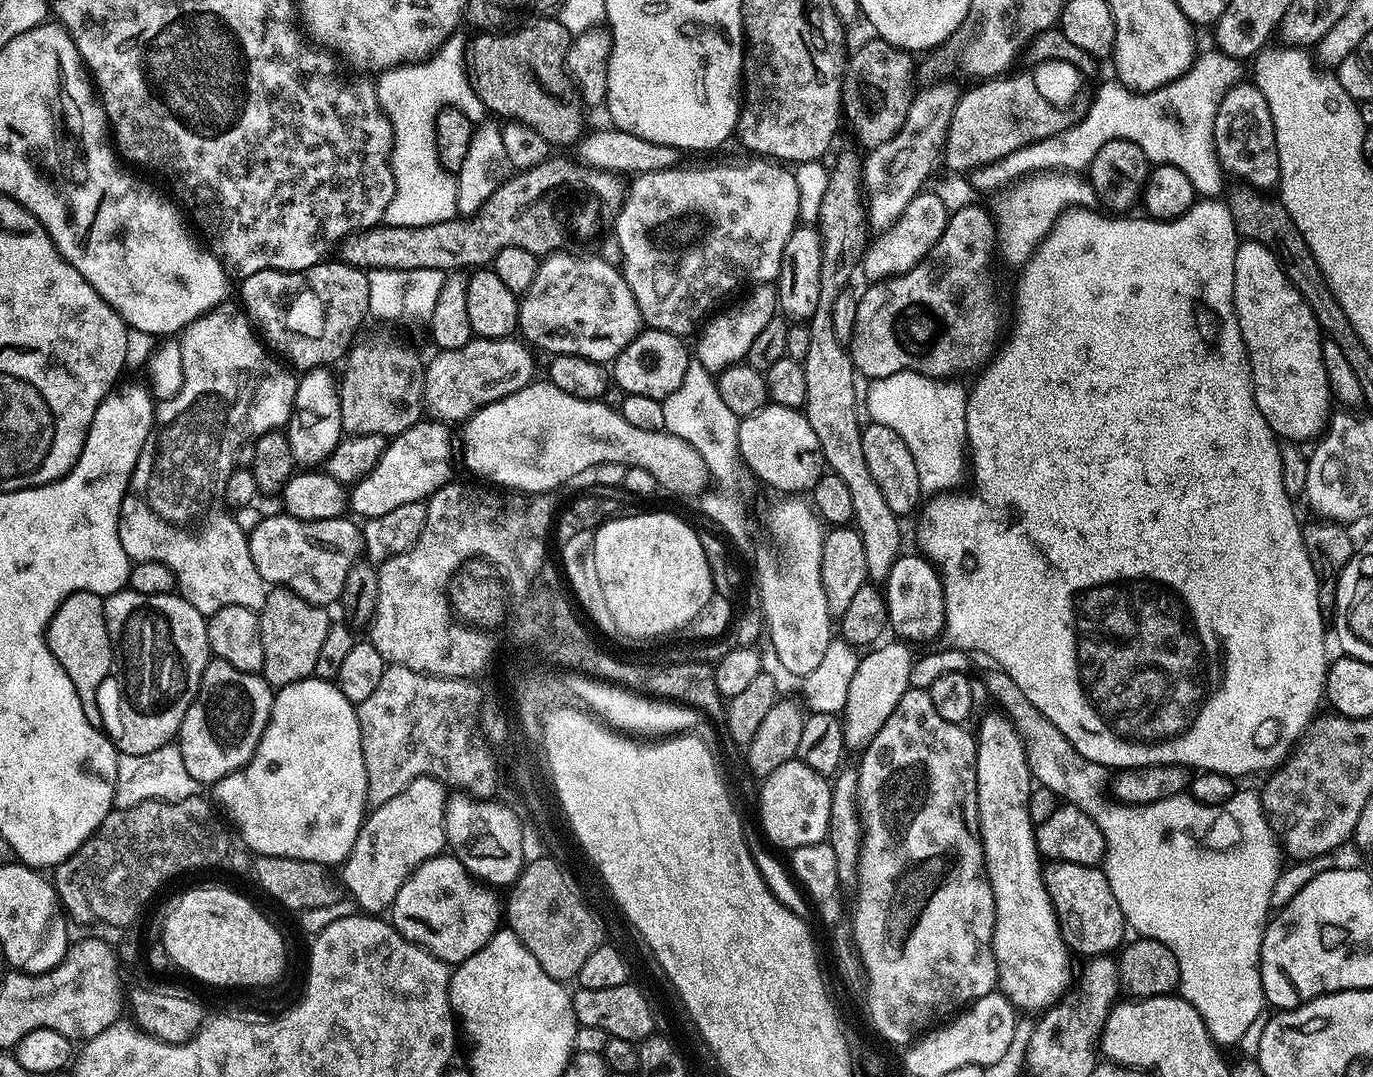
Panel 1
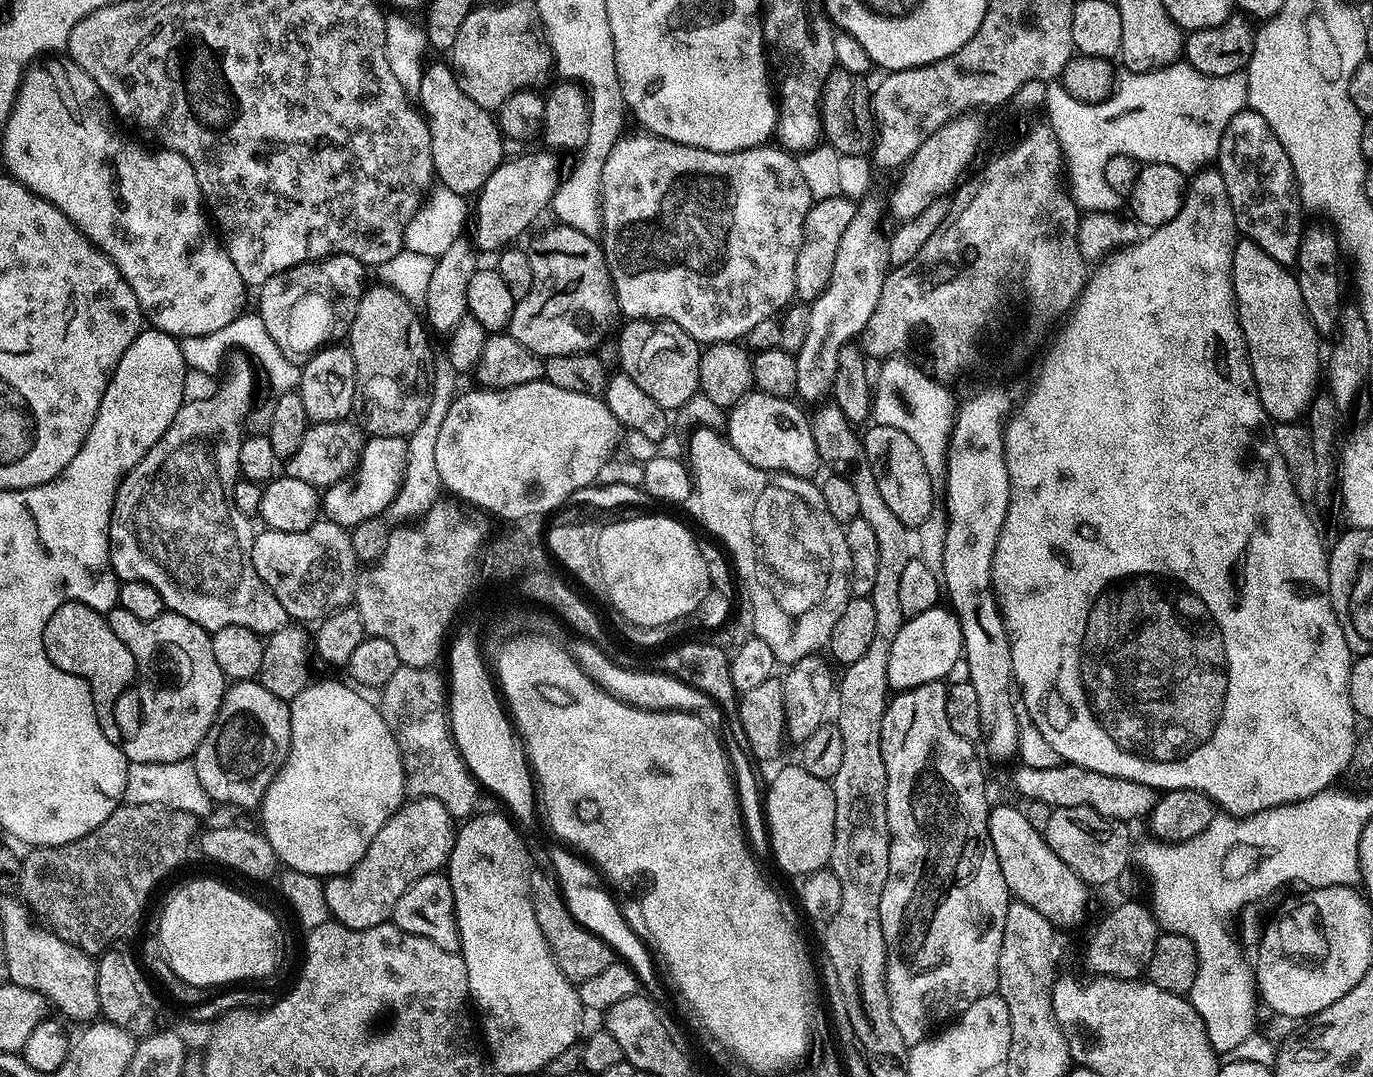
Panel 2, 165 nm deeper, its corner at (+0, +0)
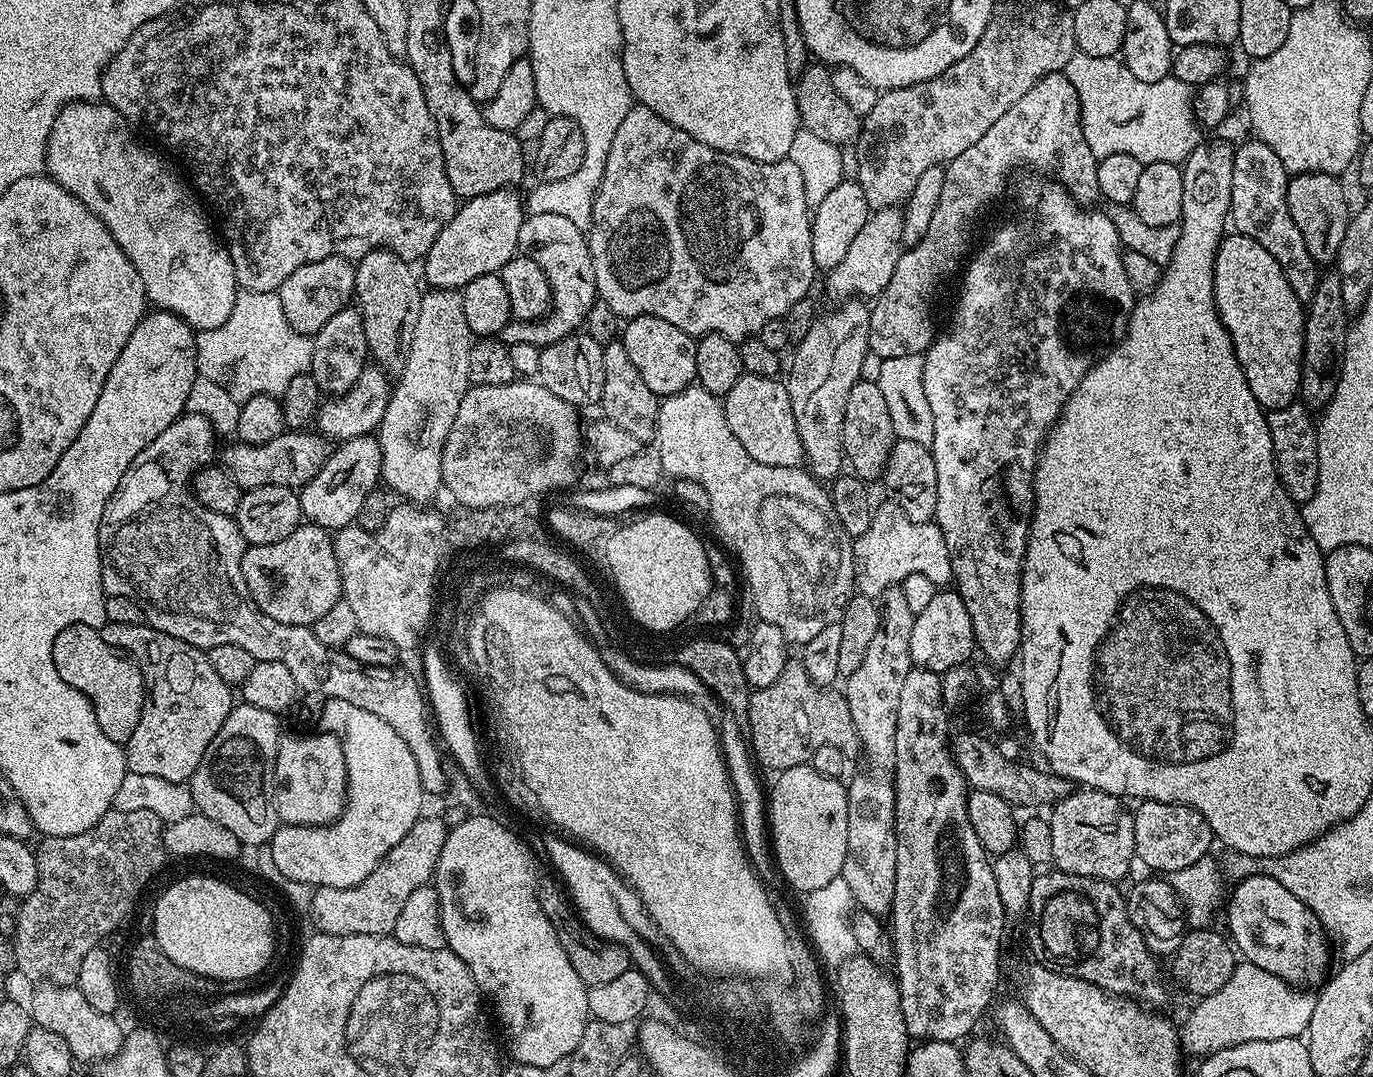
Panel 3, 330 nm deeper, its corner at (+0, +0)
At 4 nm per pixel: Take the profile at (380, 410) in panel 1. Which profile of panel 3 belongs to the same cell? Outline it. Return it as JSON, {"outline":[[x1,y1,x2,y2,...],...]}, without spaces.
{"outline":[[379,248,355,261,356,290,355,303,362,314,366,330,368,355,385,373,399,374,404,371,410,350,410,338,422,310,422,284,412,273,413,265,398,258,398,254,387,248]]}

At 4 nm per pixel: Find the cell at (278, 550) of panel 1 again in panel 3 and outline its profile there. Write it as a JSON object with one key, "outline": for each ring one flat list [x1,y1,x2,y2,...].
{"outline":[[307,522,301,523,294,534,282,538,282,542,245,547,242,578,248,587,249,596,264,592,266,615,274,618,274,622,310,626,342,598,338,558,334,558,329,529]]}

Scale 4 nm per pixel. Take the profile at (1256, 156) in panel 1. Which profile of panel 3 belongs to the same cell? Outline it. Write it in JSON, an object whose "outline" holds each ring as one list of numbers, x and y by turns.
{"outline":[[1249,138,1245,144,1236,144,1234,148,1234,182,1230,186,1230,224,1239,235,1254,238,1282,266,1290,290,1301,302,1314,298,1314,292,1322,272,1306,250,1294,218,1290,218,1290,206,1286,202,1290,174,1282,166,1278,154,1266,142]]}

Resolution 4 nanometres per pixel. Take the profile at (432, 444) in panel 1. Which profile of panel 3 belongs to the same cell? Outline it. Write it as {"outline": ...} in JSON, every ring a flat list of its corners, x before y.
{"outline":[[375,435,359,436,337,443,331,449,328,461,310,478,310,482,299,489,300,510,303,519,310,524,316,524,319,528,329,530,339,530,347,528,355,521,358,510,362,507,362,502,366,496,378,488,382,480,382,446]]}

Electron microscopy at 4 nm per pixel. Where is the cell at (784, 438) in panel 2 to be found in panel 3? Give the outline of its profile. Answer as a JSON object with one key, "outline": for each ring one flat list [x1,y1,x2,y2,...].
{"outline":[[747,374,734,382,734,390,722,397,724,417,734,430,734,438,754,458,766,466,798,468,804,464,802,438,798,438,798,422,794,422,794,406,790,406,788,385,780,378,758,378]]}

